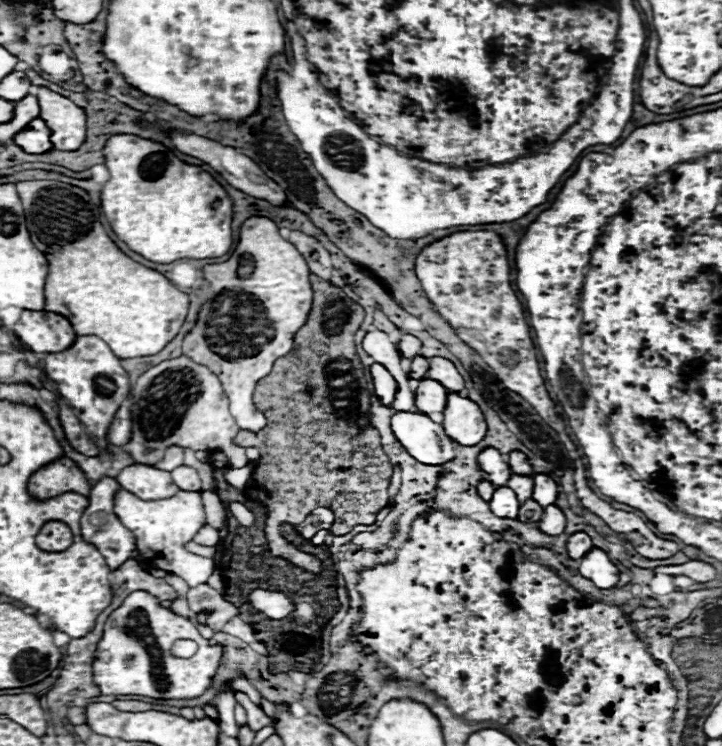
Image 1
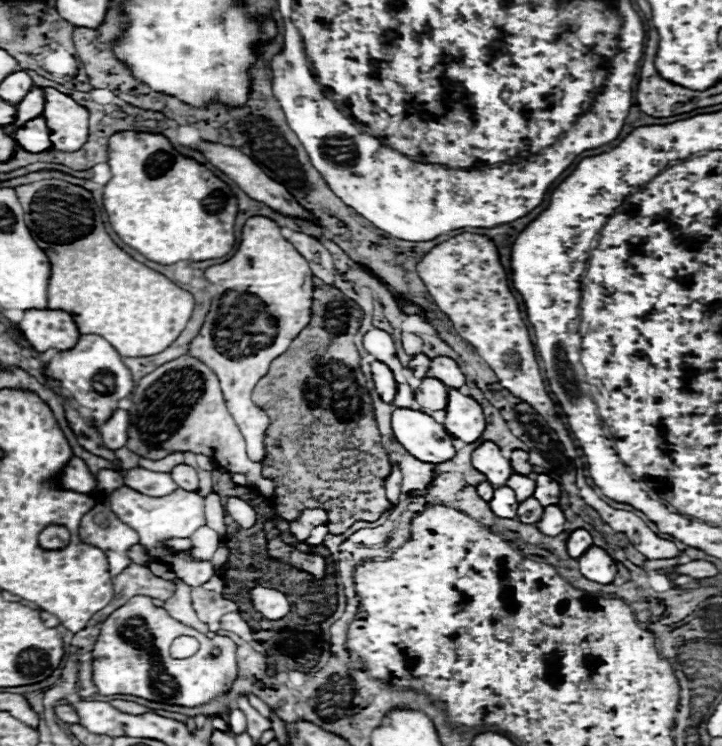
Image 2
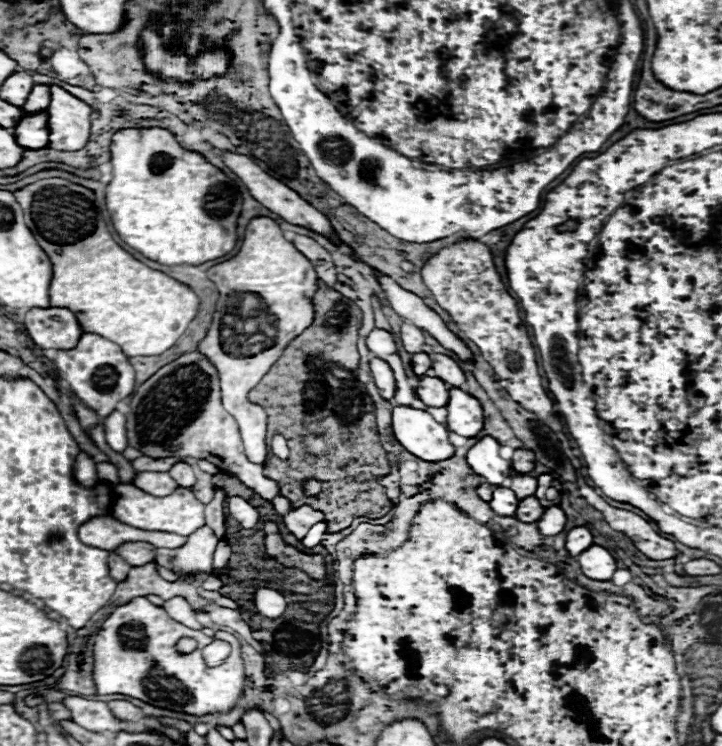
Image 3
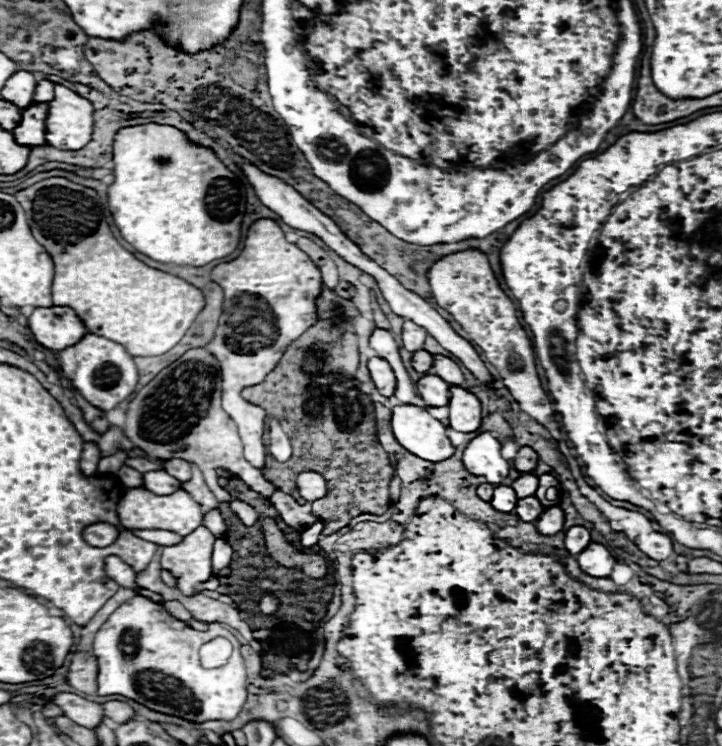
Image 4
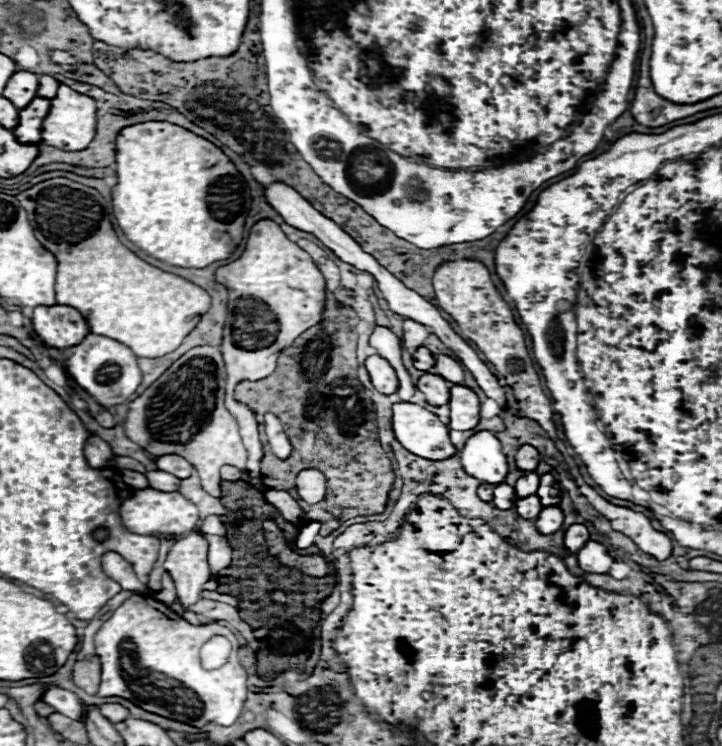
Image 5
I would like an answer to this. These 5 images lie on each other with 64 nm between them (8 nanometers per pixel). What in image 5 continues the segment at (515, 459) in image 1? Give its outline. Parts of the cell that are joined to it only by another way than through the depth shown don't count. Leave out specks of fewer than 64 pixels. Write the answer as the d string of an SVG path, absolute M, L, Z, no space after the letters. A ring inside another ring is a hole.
M524 444L524 446L518 448L518 452L516 452L516 466L518 466L520 470L532 472L532 470L536 470L538 462L540 462L540 452L538 452L534 446Z

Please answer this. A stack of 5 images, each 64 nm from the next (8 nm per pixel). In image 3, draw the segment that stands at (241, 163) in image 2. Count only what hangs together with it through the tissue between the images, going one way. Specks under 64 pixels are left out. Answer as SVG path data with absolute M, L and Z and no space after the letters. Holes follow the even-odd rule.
M224 154L224 162L226 166L230 166L246 184L246 188L250 190L250 194L260 202L264 204L268 210L272 210L274 214L278 214L282 220L290 222L290 224L296 224L296 226L302 226L302 228L308 228L312 232L318 232L326 238L330 238L330 242L338 248L344 248L344 244L338 240L338 234L332 230L332 224L330 220L320 214L312 204L306 204L306 200L302 200L302 196L298 196L298 192L294 192L292 188L286 188L286 184L282 184L280 180L274 180L270 174L266 174L260 166L256 166L248 156L242 156L242 154Z

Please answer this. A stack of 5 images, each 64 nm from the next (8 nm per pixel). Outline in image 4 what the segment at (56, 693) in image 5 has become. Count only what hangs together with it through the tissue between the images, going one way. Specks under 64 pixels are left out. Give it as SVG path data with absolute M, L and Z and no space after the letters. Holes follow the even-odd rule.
M58 692L50 698L50 702L58 704L62 708L62 712L76 724L86 726L86 728L94 728L100 724L100 720L104 718L102 712L102 704L96 702L88 702L84 698L80 698L78 694L72 692Z

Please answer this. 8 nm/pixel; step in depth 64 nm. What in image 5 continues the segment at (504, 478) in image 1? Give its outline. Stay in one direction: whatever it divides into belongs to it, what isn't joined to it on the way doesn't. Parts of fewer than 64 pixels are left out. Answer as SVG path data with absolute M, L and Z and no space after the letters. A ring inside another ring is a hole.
M488 430L476 432L466 440L460 460L468 476L474 476L486 484L500 484L508 474L508 462L502 454L500 440Z

